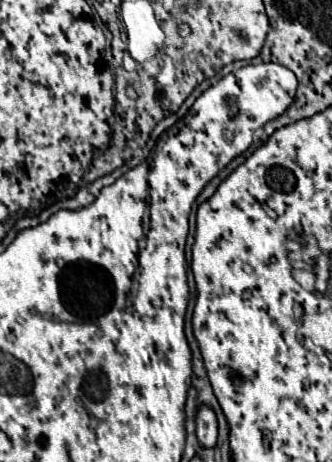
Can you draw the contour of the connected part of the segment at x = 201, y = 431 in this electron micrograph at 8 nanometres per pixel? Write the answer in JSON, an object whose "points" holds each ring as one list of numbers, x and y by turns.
{"points":[[201,404,197,406,197,416,195,416,195,424,197,424,197,438,201,442,201,446,215,446,217,444,217,416,215,412]]}

